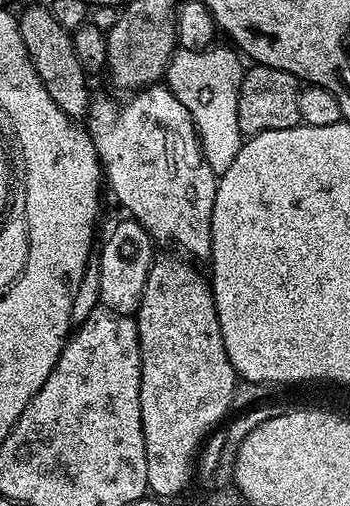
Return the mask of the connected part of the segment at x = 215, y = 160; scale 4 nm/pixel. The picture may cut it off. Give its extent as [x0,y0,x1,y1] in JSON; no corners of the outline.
[164,45,244,176]

